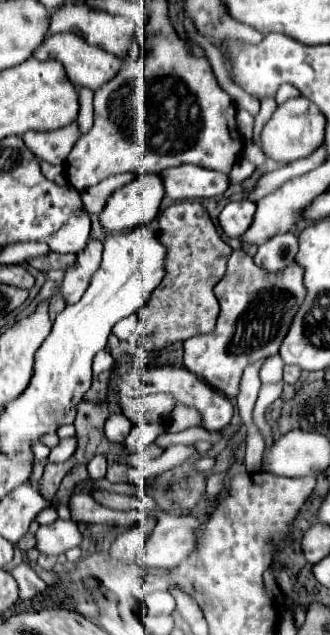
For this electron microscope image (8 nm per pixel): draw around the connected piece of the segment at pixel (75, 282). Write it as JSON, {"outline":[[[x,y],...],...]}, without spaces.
{"outline":[[[90,239],[87,247],[81,253],[77,253],[73,267],[65,271],[59,291],[67,305],[73,305],[83,297],[83,291],[87,289],[91,275],[97,271],[101,263],[101,253],[103,253],[103,243]]]}

